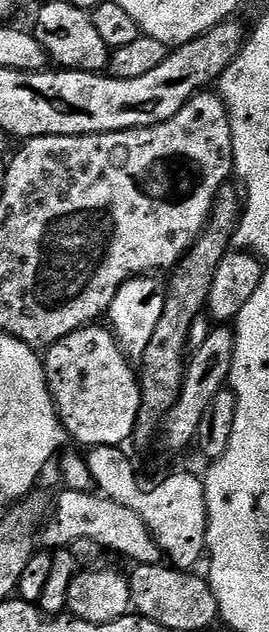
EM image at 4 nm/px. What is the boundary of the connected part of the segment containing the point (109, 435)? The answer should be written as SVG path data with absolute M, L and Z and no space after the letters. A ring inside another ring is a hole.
M85 327L66 335L61 341L47 346L43 354L44 378L48 380L48 389L52 393L52 401L60 415L60 422L73 442L83 447L120 447L127 437L133 436L136 418L140 416L142 402L140 400L140 382L137 374L132 373L129 358L123 349L116 344L116 338L107 328Z

